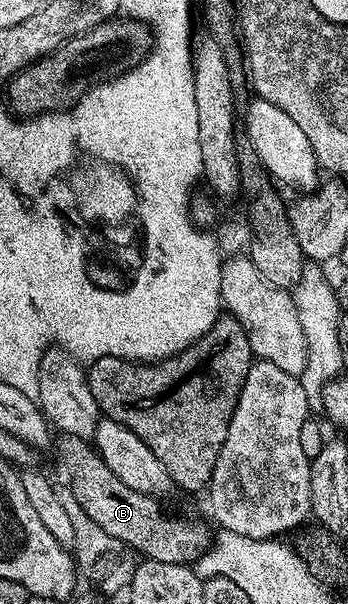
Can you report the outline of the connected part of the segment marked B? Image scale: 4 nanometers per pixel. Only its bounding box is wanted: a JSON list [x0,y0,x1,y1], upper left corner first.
[56,434,212,564]

